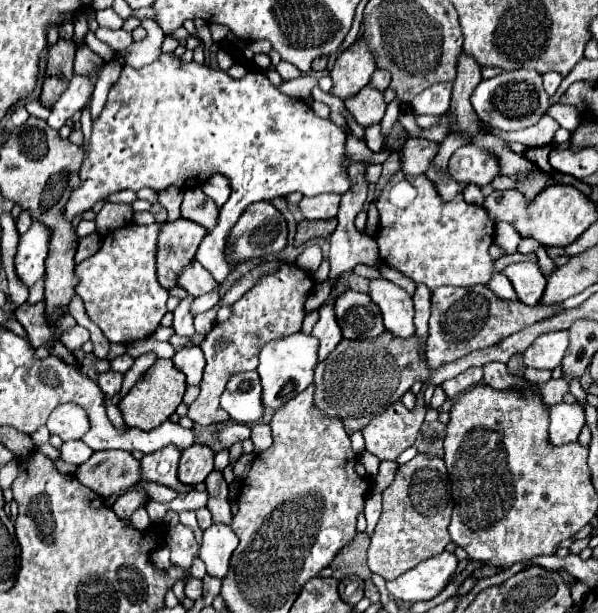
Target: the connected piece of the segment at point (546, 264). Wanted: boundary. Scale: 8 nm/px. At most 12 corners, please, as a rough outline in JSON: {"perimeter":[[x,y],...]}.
{"perimeter":[[539,246],[538,265],[548,277],[555,269],[554,262],[547,256],[545,248]]}

